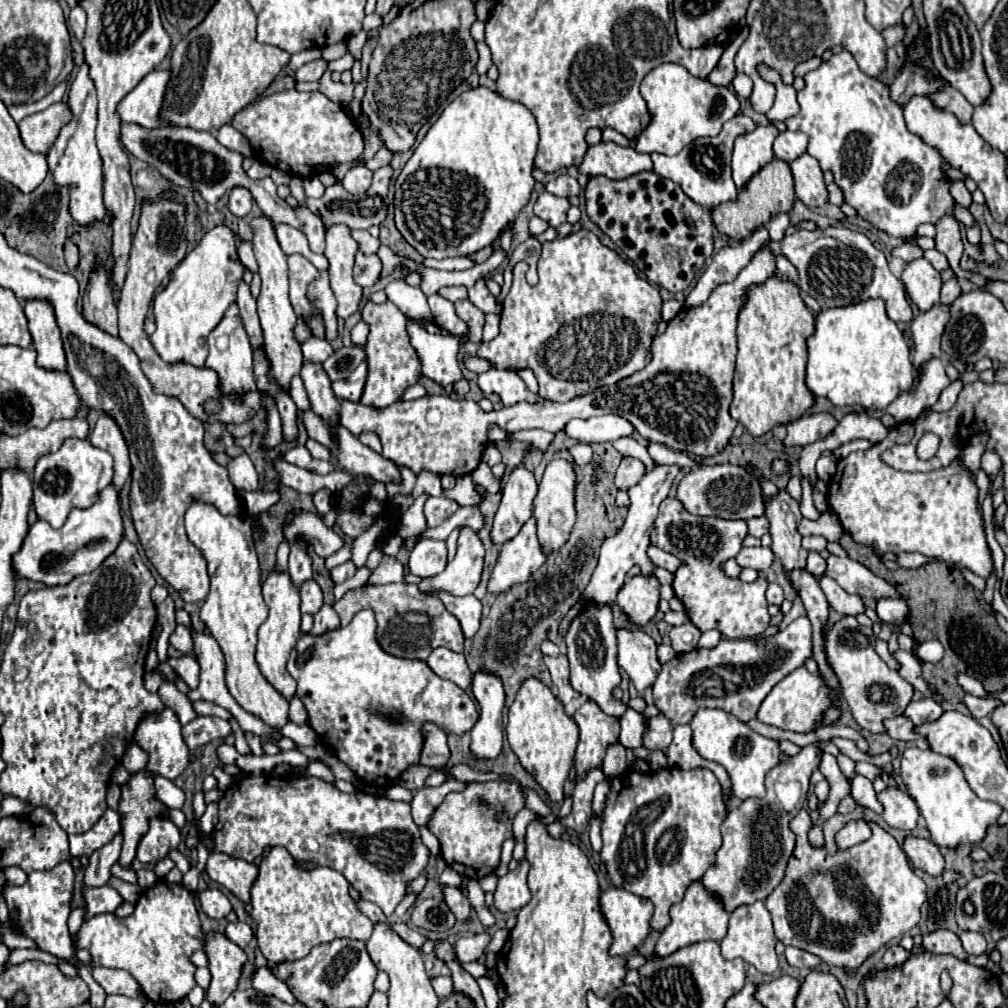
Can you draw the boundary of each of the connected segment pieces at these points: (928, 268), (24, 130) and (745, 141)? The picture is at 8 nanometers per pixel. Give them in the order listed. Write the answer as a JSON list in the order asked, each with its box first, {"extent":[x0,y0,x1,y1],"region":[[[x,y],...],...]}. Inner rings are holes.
[{"extent":[901,258,941,312],"region":[[[925,258],[909,262],[901,274],[901,280],[905,284],[909,298],[917,304],[921,312],[929,310],[939,302],[941,276]]]},{"extent":[17,102,69,154],"region":[[[57,102],[43,112],[23,118],[17,126],[25,148],[29,148],[31,152],[47,154],[65,120],[69,120],[69,106],[63,102]]]},{"extent":[731,126,775,188],"region":[[[755,126],[755,130],[745,132],[735,140],[731,168],[737,188],[743,188],[747,180],[773,158],[771,144],[775,136],[775,126]]]}]

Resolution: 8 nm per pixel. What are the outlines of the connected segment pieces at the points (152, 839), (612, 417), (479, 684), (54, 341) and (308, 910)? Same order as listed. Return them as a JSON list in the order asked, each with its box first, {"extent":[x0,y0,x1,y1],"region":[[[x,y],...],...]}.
[{"extent":[137,818,181,864],"region":[[[151,818],[149,830],[143,834],[137,846],[137,860],[141,864],[155,864],[167,856],[171,848],[181,842],[180,830],[169,818]]]},{"extent":[563,414,633,444],"region":[[[603,414],[585,420],[573,418],[565,424],[563,432],[569,438],[591,444],[591,442],[613,442],[615,438],[629,436],[633,432],[633,426],[617,414]]]},{"extent":[471,670,505,758],"region":[[[479,670],[473,676],[473,696],[477,698],[481,712],[477,724],[471,728],[471,750],[477,758],[495,758],[501,752],[503,726],[501,712],[505,706],[503,682],[497,674]]]},{"extent":[23,300,65,370],"region":[[[25,300],[23,310],[29,320],[33,348],[37,350],[37,364],[65,370],[65,352],[53,306],[47,300]]]},{"extent":[251,846,373,964],"region":[[[283,846],[271,848],[269,856],[261,860],[259,874],[251,886],[251,904],[255,938],[259,942],[259,950],[263,952],[269,964],[277,964],[281,960],[297,960],[301,956],[307,956],[313,946],[331,942],[335,938],[353,938],[365,942],[373,932],[373,922],[357,908],[357,902],[349,896],[349,882],[339,872],[321,866],[313,870],[303,870]]]}]

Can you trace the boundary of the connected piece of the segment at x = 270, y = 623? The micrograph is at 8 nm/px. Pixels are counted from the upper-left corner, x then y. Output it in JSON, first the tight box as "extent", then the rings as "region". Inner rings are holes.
{"extent":[257,572,301,702],"region":[[[271,572],[269,578],[263,584],[263,598],[269,606],[269,618],[261,624],[259,628],[259,642],[257,642],[257,664],[261,674],[267,678],[267,682],[285,698],[291,702],[291,698],[295,696],[295,686],[297,682],[293,680],[293,676],[289,676],[285,664],[289,658],[289,652],[295,648],[297,640],[299,640],[299,620],[301,620],[301,612],[299,612],[299,590],[291,584],[289,574],[277,574]]]}

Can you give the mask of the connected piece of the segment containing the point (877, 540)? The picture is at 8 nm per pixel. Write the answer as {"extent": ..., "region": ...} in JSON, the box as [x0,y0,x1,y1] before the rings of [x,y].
{"extent":[827,422,993,578],"region":[[[909,422],[897,424],[895,428],[891,428],[887,440],[883,440],[881,444],[865,452],[851,452],[847,458],[841,458],[837,462],[837,472],[831,478],[829,492],[827,492],[831,510],[835,508],[835,514],[839,516],[843,528],[851,534],[851,538],[857,544],[867,546],[877,556],[883,556],[887,552],[897,552],[897,554],[919,552],[925,556],[941,558],[943,562],[965,566],[973,574],[987,578],[993,568],[993,560],[991,560],[987,540],[985,540],[983,520],[977,510],[977,486],[975,486],[973,476],[961,464],[951,464],[949,468],[935,470],[935,472],[909,474],[909,472],[897,472],[885,462],[881,462],[879,456],[883,450],[887,450],[895,442],[901,442],[901,440],[907,442],[911,440],[911,436],[913,434],[911,434]]]}

